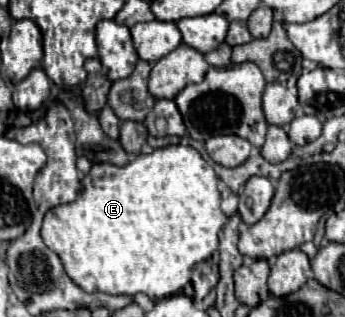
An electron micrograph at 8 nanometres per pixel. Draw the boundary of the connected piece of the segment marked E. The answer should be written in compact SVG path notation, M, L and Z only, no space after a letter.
M167 146L151 154L139 154L125 166L95 164L81 180L77 200L45 214L41 238L59 254L67 276L81 290L131 296L143 292L159 300L185 288L191 282L193 266L207 260L217 248L217 236L227 222L219 206L217 184L219 176L213 166L191 146Z

